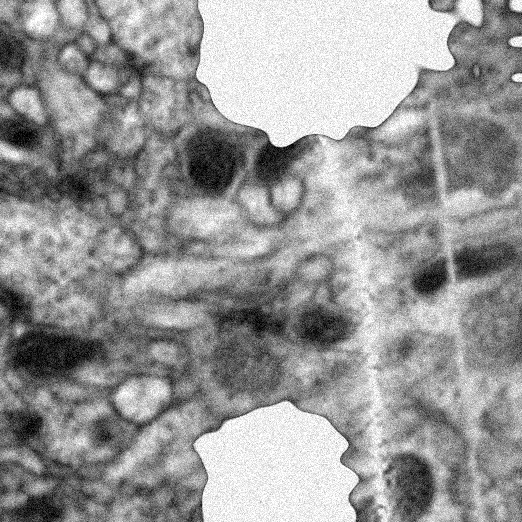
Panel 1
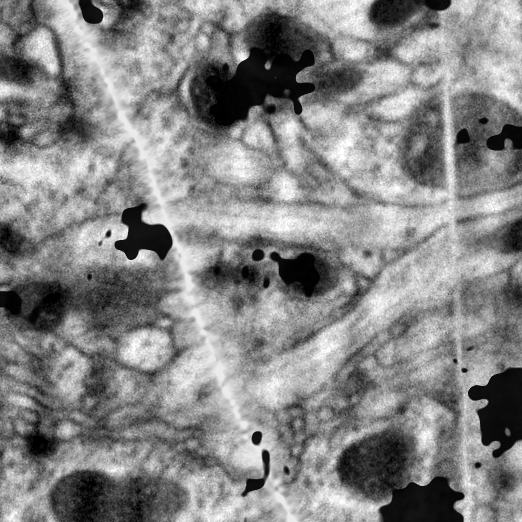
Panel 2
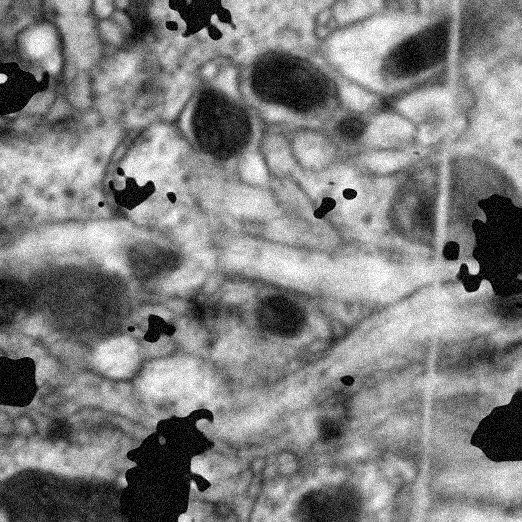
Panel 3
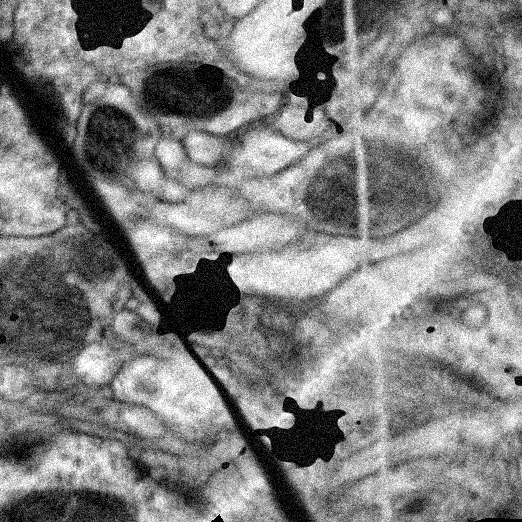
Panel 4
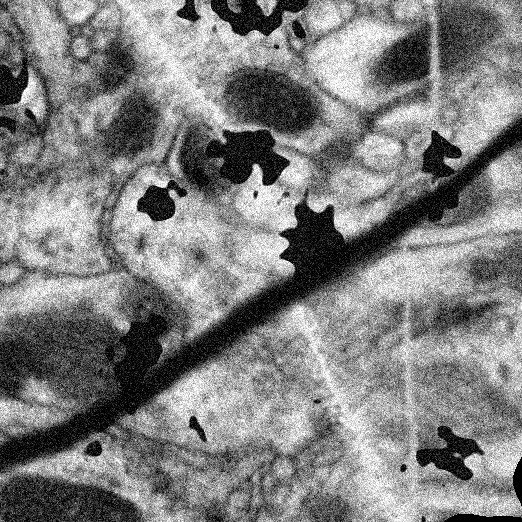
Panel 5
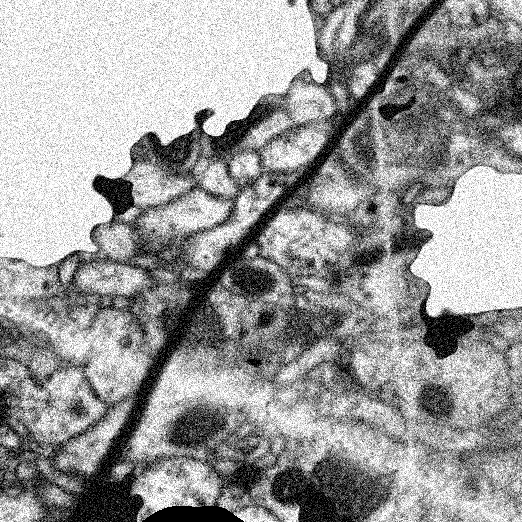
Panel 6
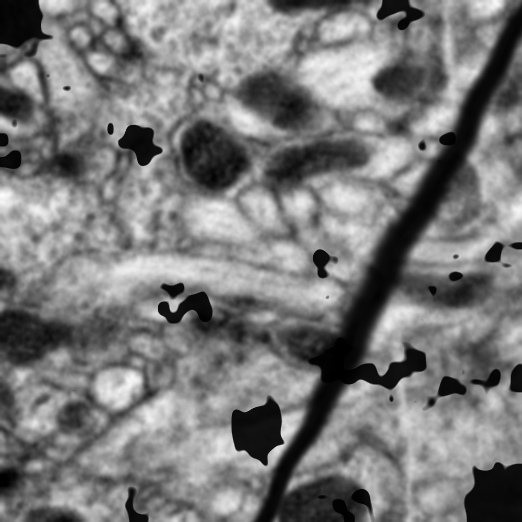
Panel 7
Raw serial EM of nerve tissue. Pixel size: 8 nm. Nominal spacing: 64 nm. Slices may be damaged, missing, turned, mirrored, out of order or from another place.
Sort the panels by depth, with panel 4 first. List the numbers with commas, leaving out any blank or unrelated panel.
4, 5, 3, 2, 7, 1, 6

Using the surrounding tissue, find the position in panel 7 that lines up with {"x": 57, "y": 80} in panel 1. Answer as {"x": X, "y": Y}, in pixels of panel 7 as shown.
{"x": 61, "y": 59}

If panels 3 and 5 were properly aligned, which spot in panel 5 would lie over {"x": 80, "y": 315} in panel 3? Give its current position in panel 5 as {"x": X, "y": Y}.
{"x": 93, "y": 377}

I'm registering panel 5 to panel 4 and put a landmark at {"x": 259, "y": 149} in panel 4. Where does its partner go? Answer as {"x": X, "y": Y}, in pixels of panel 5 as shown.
{"x": 344, "y": 178}

